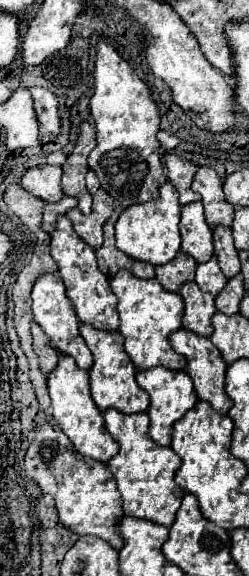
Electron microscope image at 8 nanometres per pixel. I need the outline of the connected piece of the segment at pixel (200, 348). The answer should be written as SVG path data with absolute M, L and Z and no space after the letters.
M184 328L176 330L174 334L170 334L170 344L172 344L172 348L174 348L178 354L182 354L182 356L188 360L188 374L190 374L190 378L192 378L192 382L194 382L194 388L196 388L198 398L210 402L212 408L214 408L218 414L226 416L228 410L232 408L232 400L228 398L228 394L226 394L226 390L224 390L224 378L226 378L226 368L228 368L228 364L220 358L220 350L216 350L216 346L212 346L212 342L210 342L208 338L198 336L198 334L192 334L192 332L184 330Z

